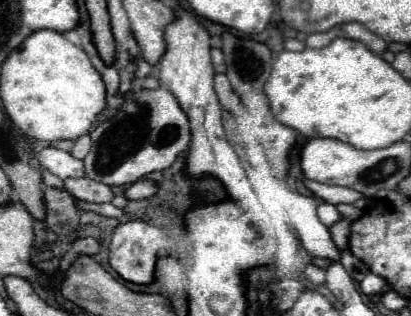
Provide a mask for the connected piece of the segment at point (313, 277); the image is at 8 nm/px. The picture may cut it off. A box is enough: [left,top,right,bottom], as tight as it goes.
[303,264,325,284]

